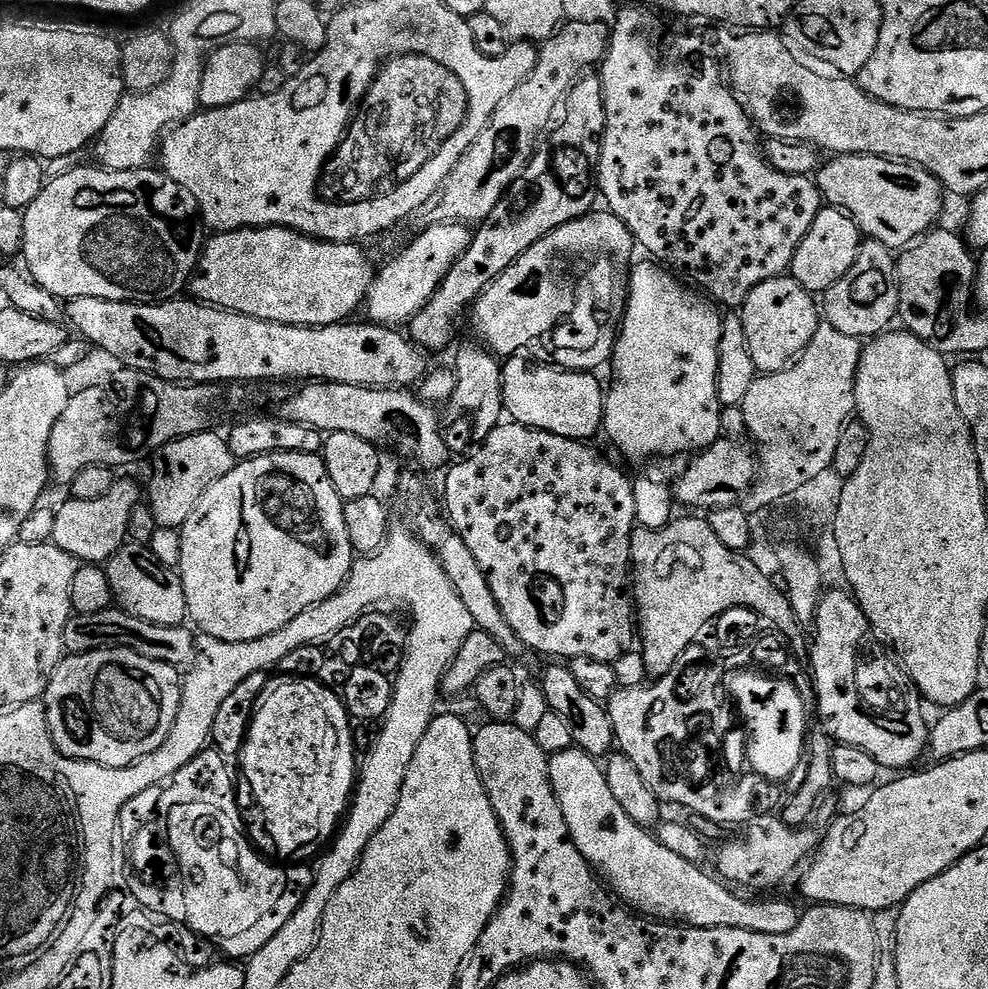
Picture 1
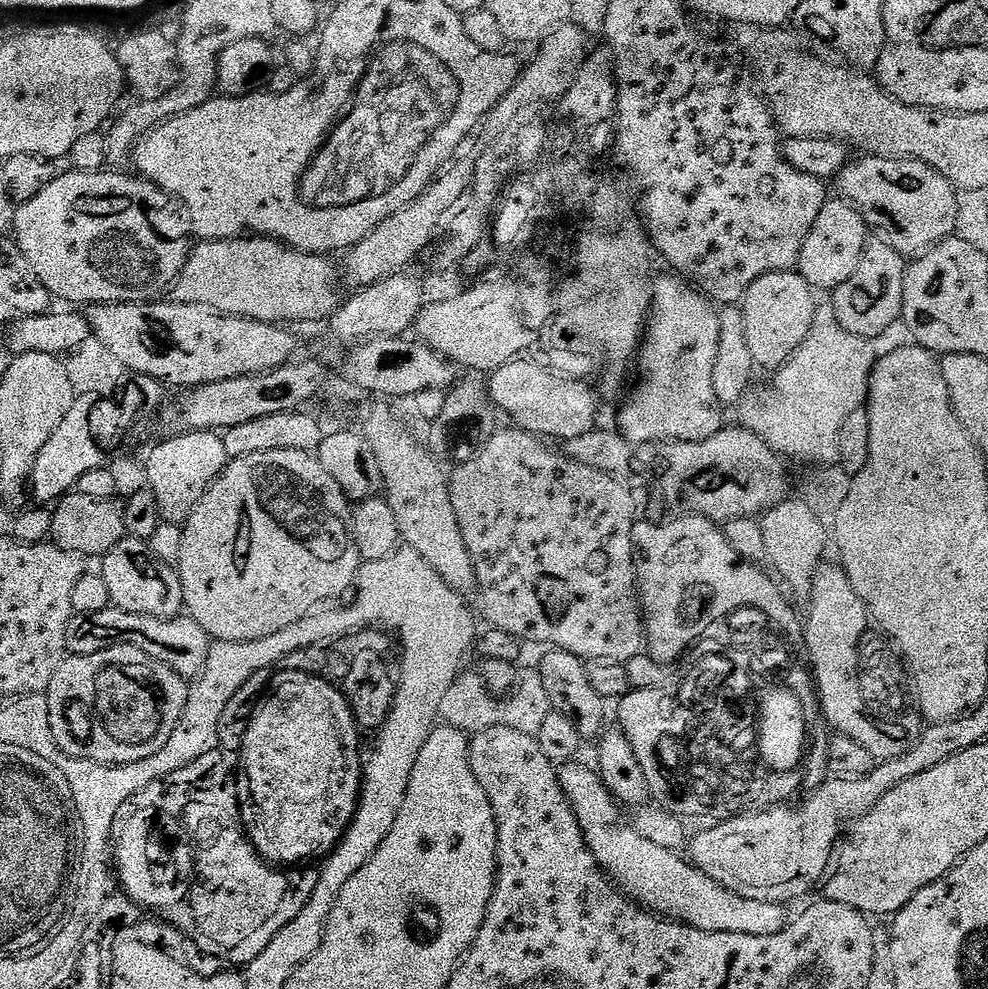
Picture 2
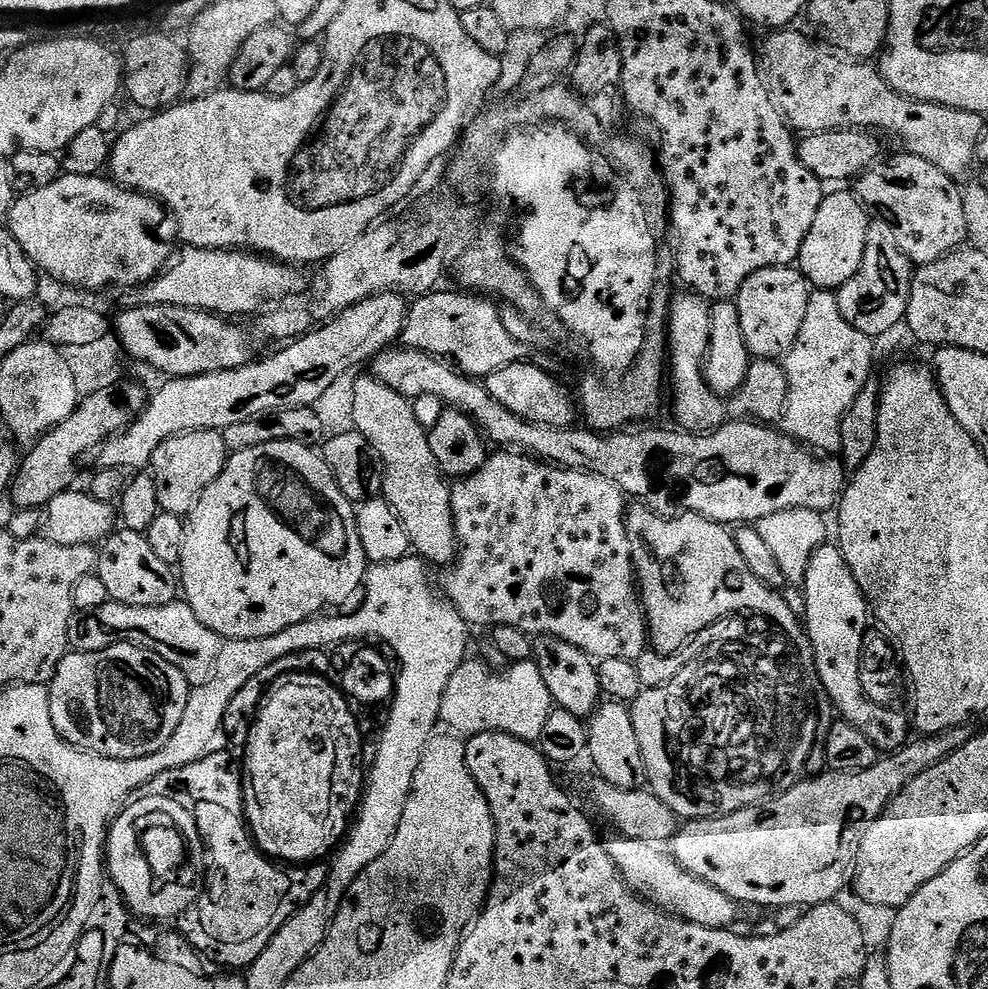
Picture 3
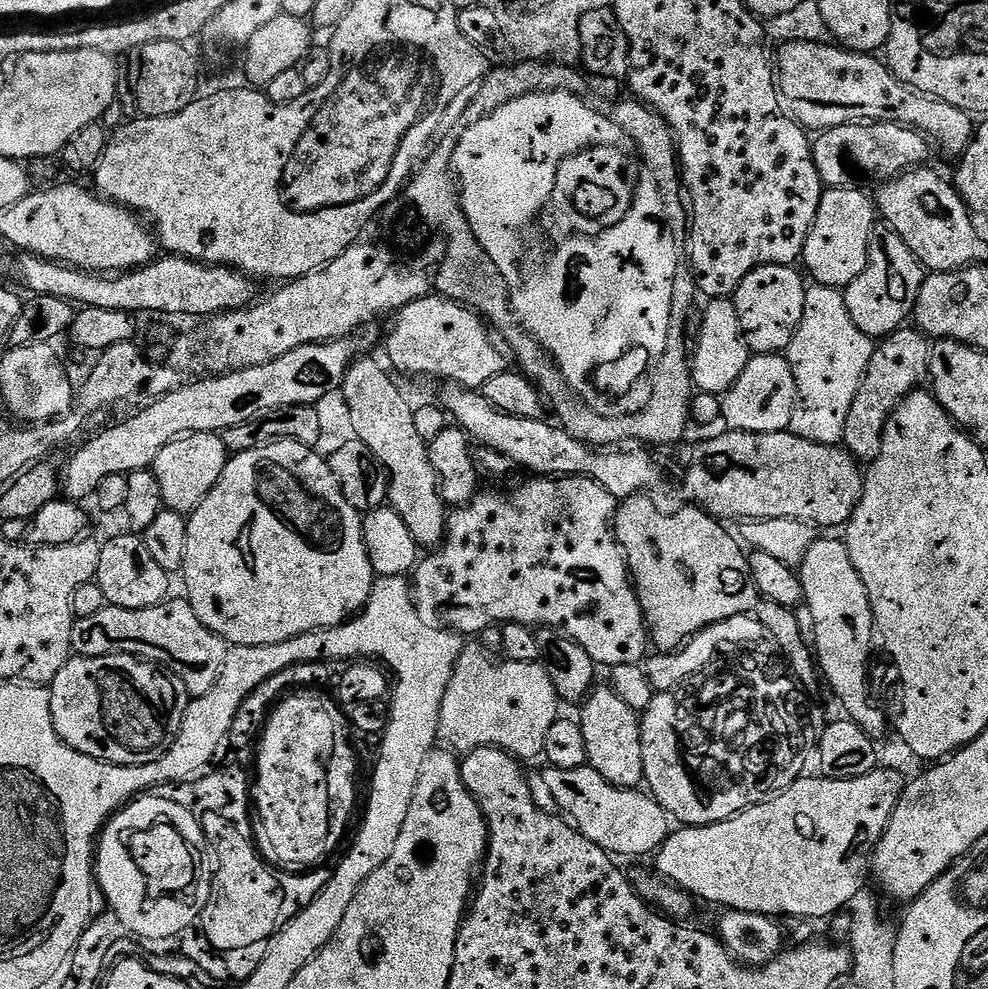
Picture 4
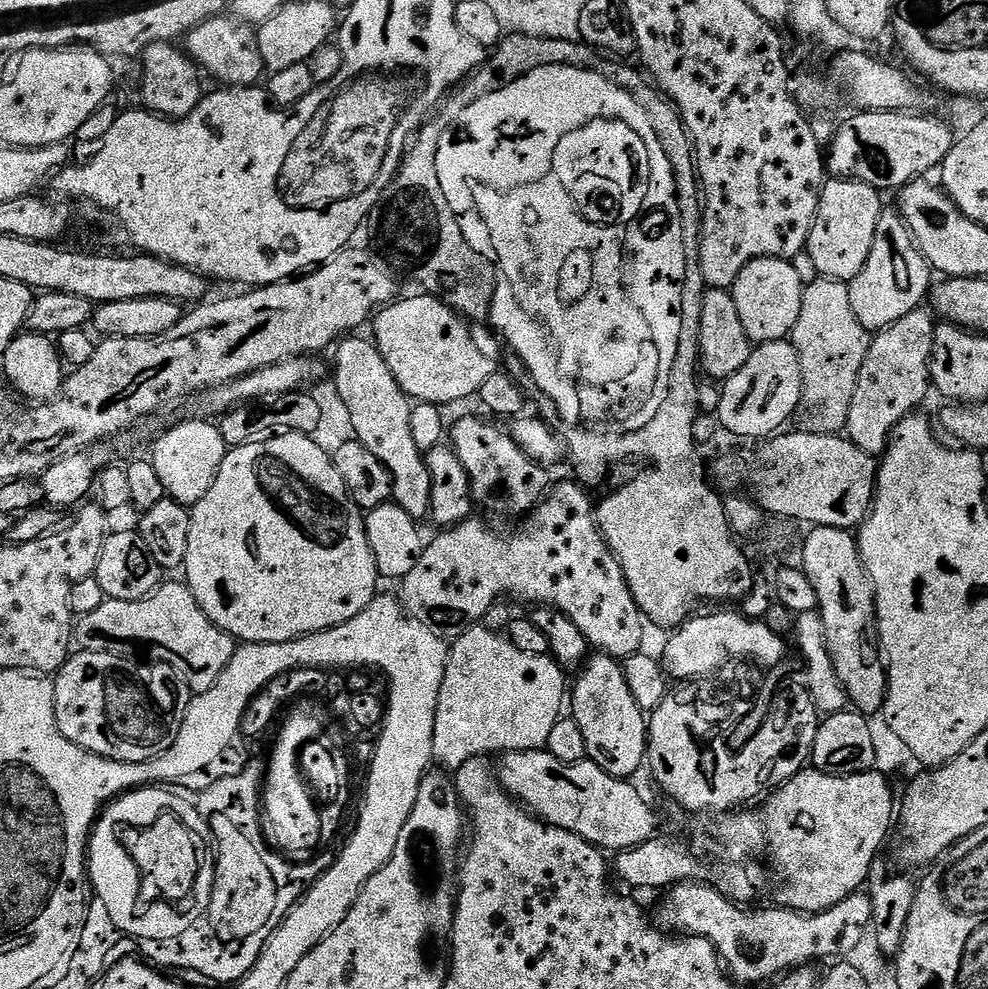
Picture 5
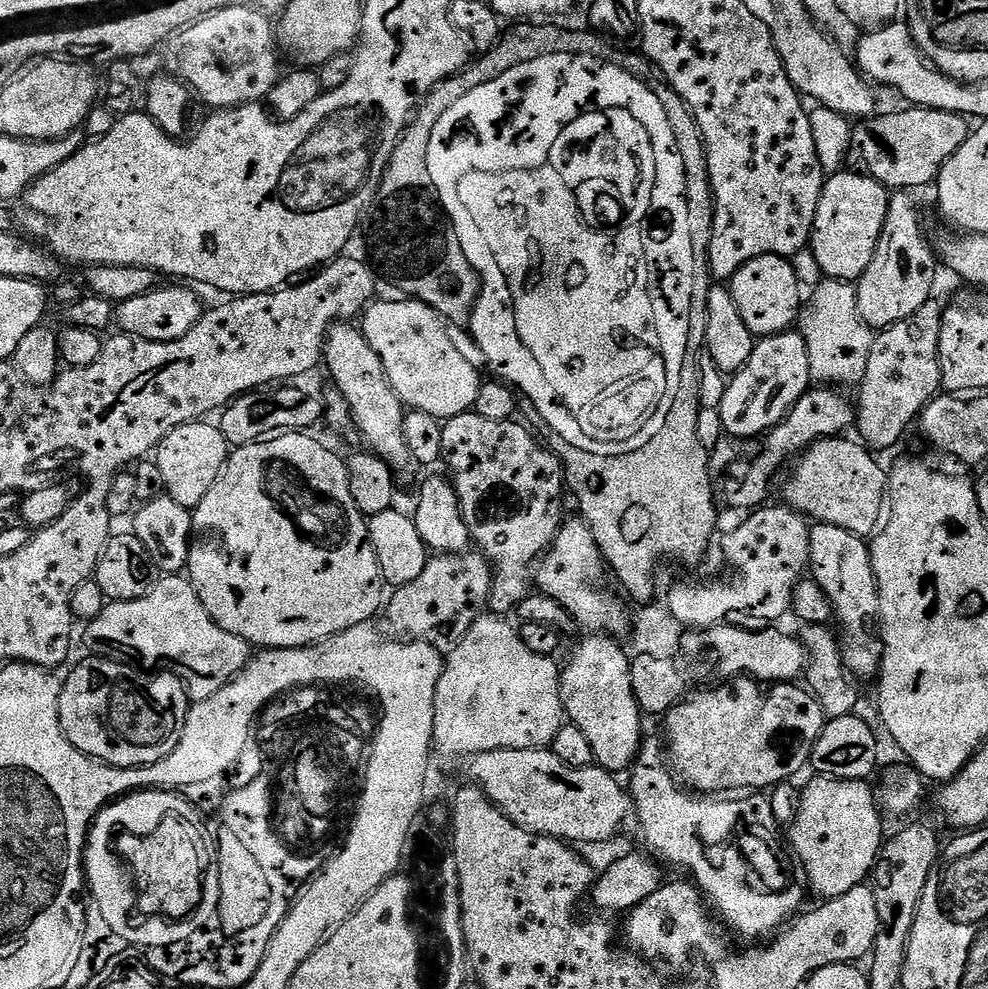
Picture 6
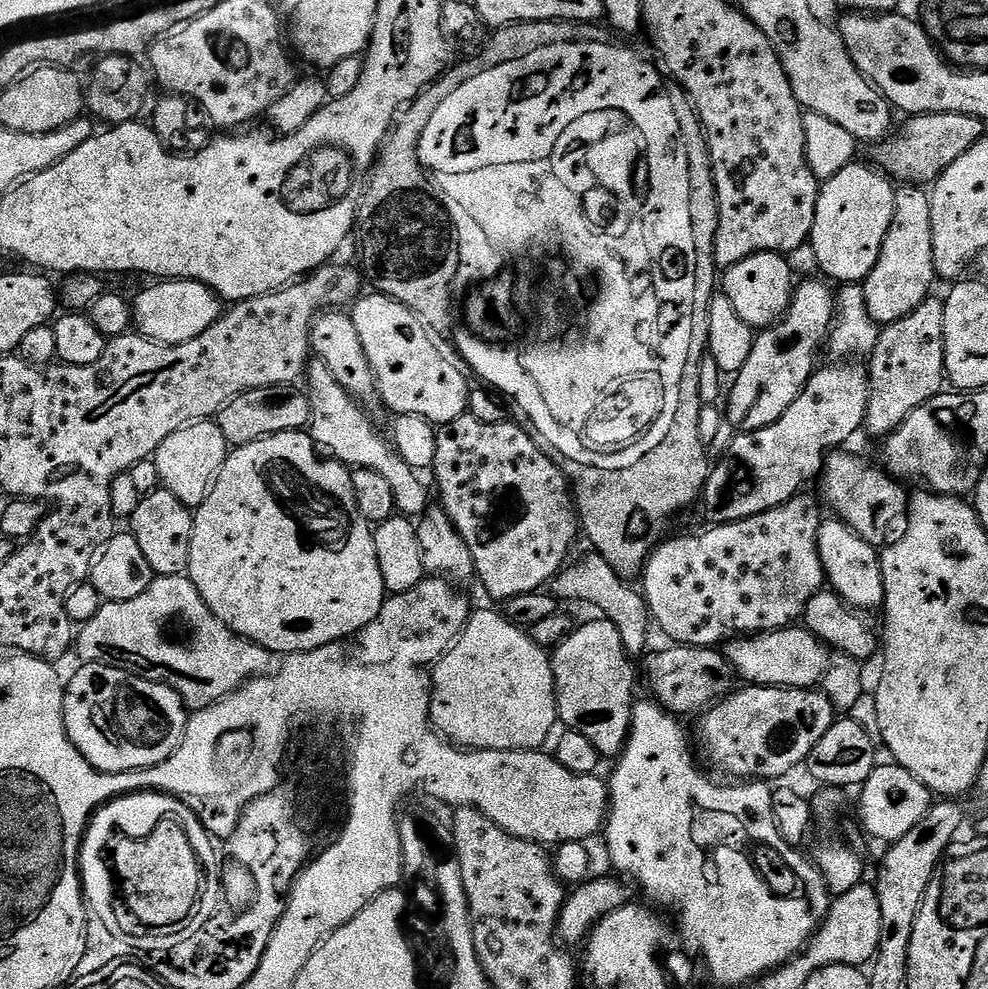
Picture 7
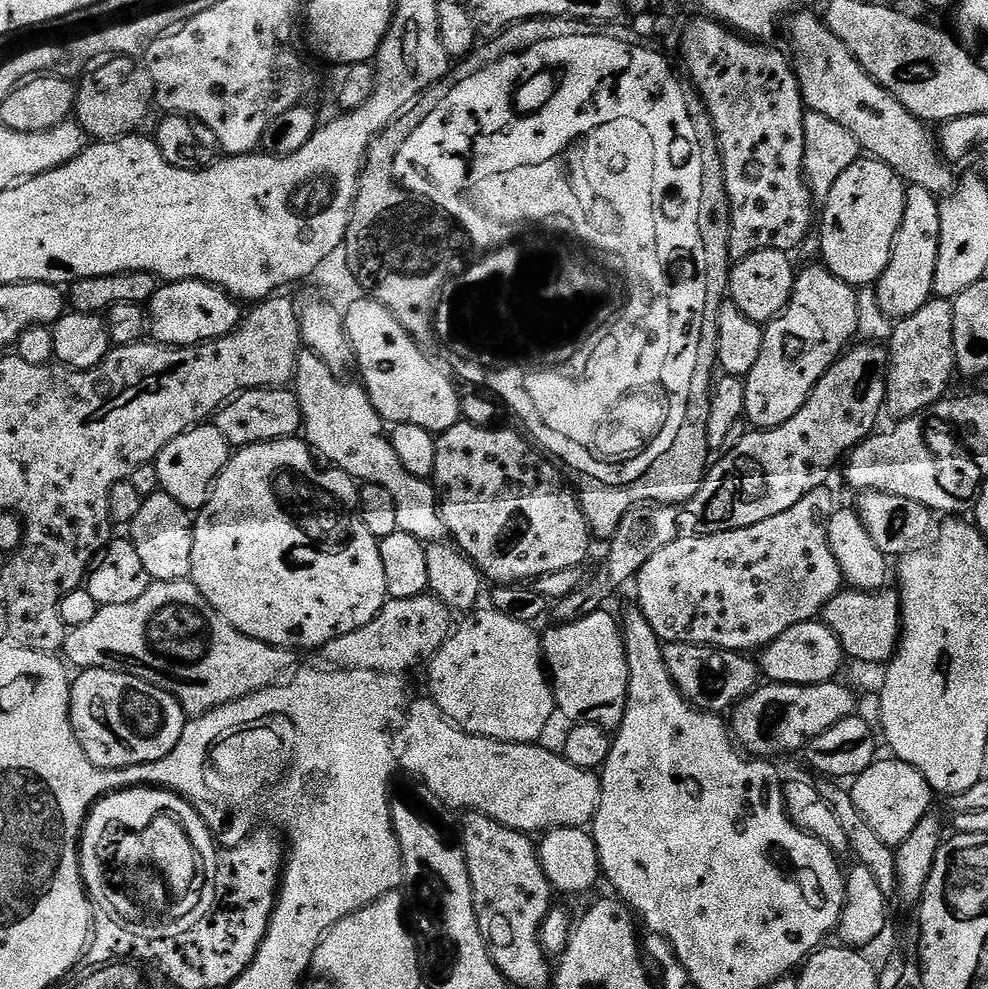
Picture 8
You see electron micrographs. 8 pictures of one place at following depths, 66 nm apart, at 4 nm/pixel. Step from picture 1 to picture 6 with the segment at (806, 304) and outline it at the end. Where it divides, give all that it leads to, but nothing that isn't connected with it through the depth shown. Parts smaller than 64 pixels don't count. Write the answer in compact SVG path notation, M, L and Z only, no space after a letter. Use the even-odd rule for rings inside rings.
M759 256L733 274L730 291L738 306L738 314L742 314L742 322L746 322L753 337L777 336L797 323L802 311L802 296L800 300L800 280L792 263L783 256Z

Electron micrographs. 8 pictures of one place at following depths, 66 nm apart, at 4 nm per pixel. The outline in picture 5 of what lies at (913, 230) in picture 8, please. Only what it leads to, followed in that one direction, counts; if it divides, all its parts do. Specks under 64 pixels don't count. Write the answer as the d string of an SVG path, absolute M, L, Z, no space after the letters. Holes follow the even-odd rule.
M885 207L878 218L878 230L874 230L870 258L866 258L866 266L862 266L862 270L848 284L854 318L858 318L869 333L881 332L898 322L898 318L906 318L906 314L921 307L933 284L934 273L916 248L916 241L912 239L904 217L895 207Z

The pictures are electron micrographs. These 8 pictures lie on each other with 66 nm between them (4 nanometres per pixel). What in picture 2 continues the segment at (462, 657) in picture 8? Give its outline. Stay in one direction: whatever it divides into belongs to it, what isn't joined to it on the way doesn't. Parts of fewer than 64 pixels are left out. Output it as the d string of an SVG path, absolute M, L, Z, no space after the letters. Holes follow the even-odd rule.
M532 670L524 672L519 677L518 683L507 698L492 696L479 674L473 676L461 674L456 677L450 690L446 690L438 716L447 727L457 728L460 732L469 734L481 732L490 726L510 726L514 730L522 730L522 734L535 736L550 711L552 703L550 698L546 698L546 690L542 687L539 671Z

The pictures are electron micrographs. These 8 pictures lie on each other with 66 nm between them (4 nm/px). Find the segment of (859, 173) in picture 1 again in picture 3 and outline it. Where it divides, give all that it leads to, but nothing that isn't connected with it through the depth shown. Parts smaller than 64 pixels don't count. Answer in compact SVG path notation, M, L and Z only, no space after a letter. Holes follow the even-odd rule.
M899 154L893 160L888 160L885 164L883 162L876 162L872 164L867 171L864 171L854 180L854 195L860 200L860 203L868 209L869 213L877 220L885 220L888 225L894 230L894 238L898 238L898 246L902 250L902 254L906 254L906 258L912 261L913 265L921 266L930 264L932 262L938 262L938 258L944 257L946 254L955 251L961 247L967 239L966 220L964 216L964 204L963 204L963 191L961 187L957 187L957 181L946 174L943 174L942 170L938 170L938 166L933 166L932 163L926 162L926 158L918 158L917 156L910 156L907 154Z

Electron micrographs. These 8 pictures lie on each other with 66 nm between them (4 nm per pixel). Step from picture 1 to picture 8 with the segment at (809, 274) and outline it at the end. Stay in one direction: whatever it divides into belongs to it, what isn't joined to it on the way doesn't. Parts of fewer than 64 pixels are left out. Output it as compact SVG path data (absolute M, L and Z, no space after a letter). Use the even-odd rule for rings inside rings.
M857 158L853 164L840 175L834 182L834 186L830 190L827 200L823 201L822 208L824 208L824 217L819 217L818 228L820 224L820 252L824 255L822 260L823 265L831 272L847 281L848 284L853 286L872 286L879 280L880 276L886 270L886 266L890 262L890 254L892 253L892 247L894 246L894 238L898 234L898 230L902 226L902 214L904 213L904 207L906 206L906 180L900 173L894 171L892 167L884 163L883 160L877 160L875 158Z

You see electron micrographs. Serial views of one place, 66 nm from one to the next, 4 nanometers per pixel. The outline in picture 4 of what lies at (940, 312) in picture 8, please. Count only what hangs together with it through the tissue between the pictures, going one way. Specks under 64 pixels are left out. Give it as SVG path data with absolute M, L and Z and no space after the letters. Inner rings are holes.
M912 326L899 328L892 335L883 337L873 347L870 366L866 366L862 386L858 386L858 394L854 394L854 406L850 406L844 431L843 447L847 448L857 462L880 459L882 438L886 435L888 419L907 396L911 396L923 385L920 384L923 380L925 383L929 379L929 351L928 336Z

